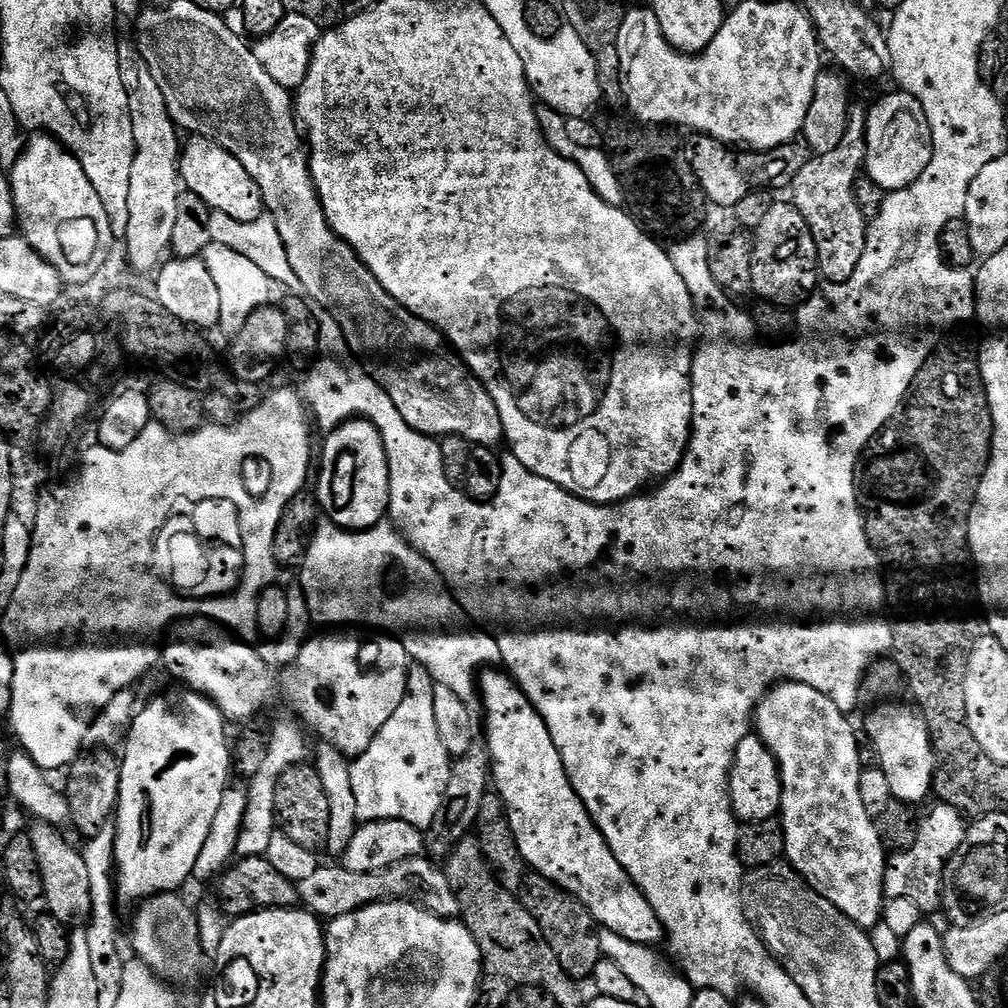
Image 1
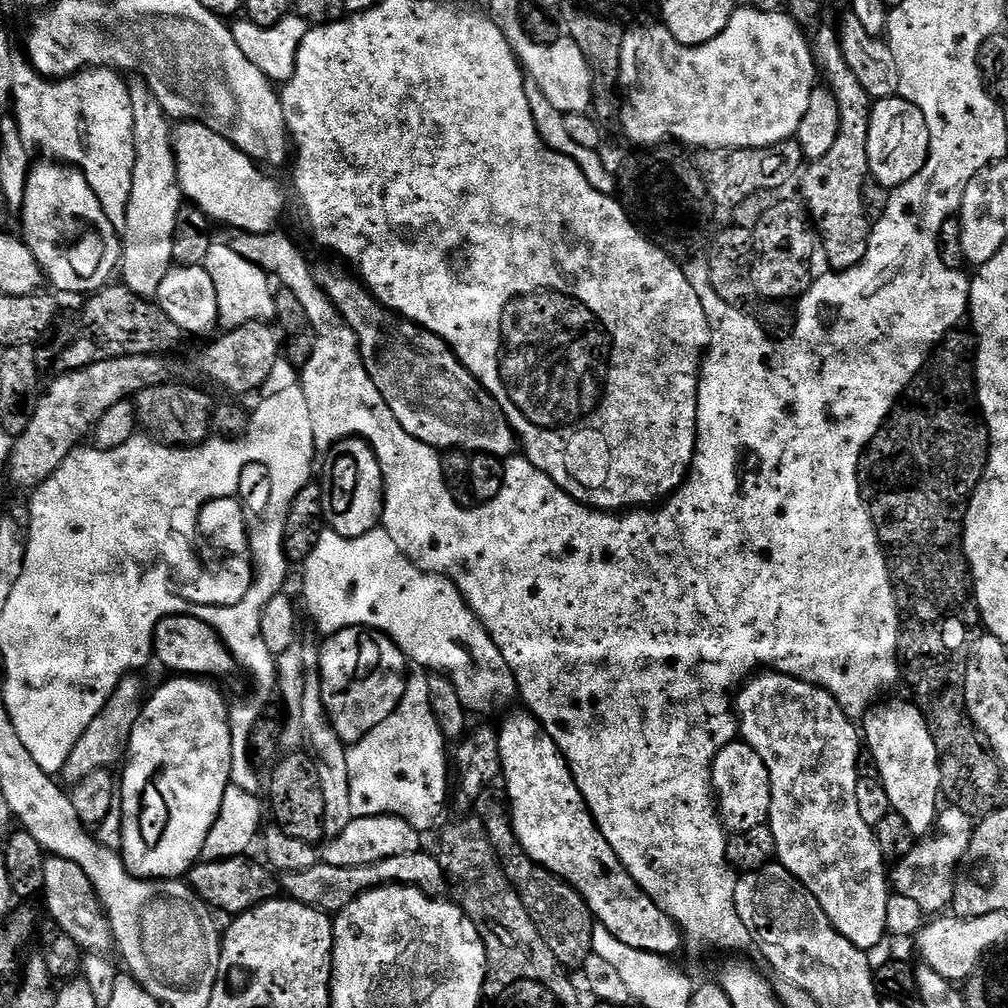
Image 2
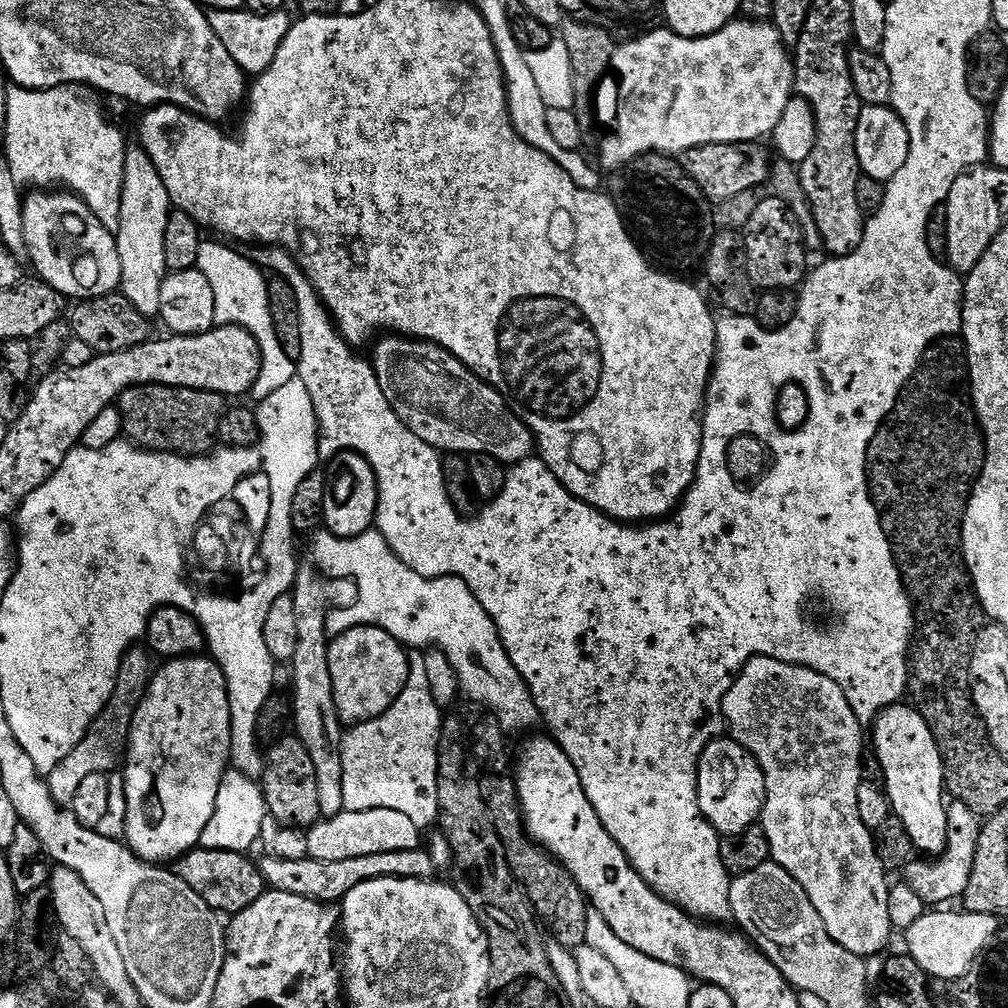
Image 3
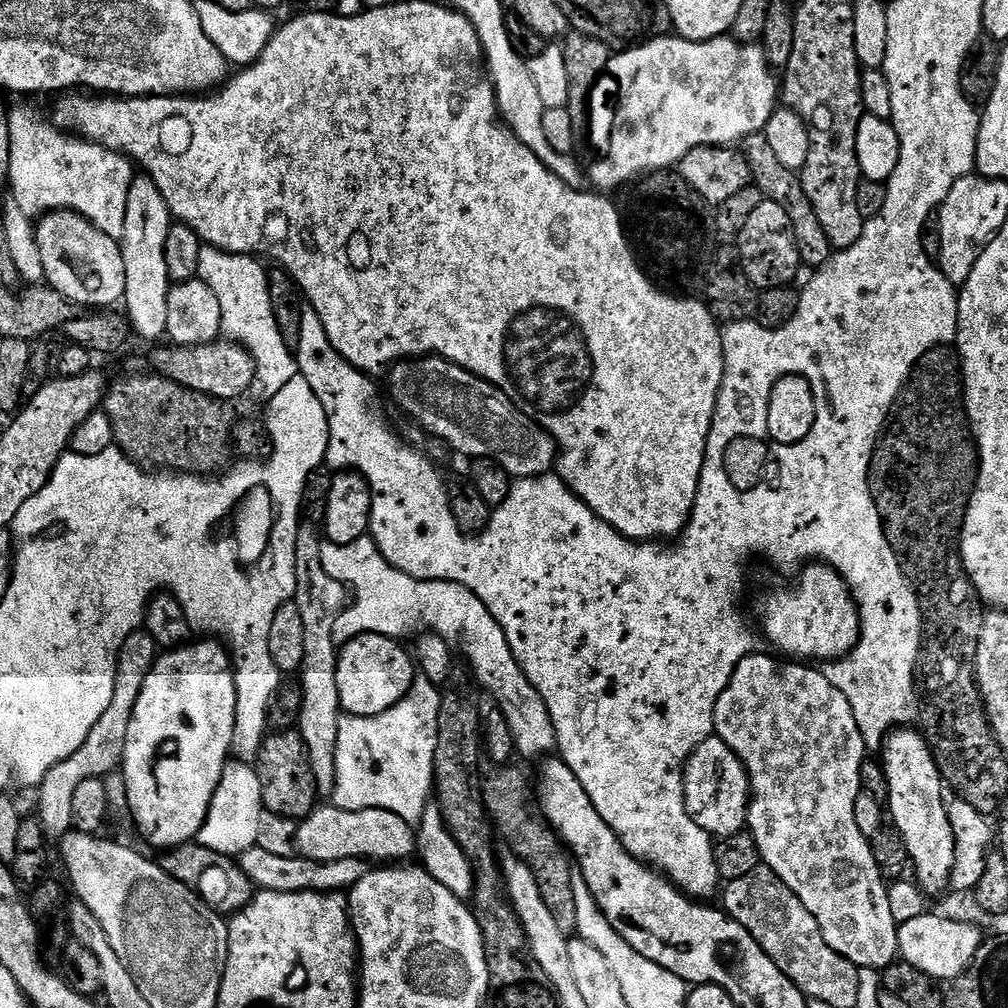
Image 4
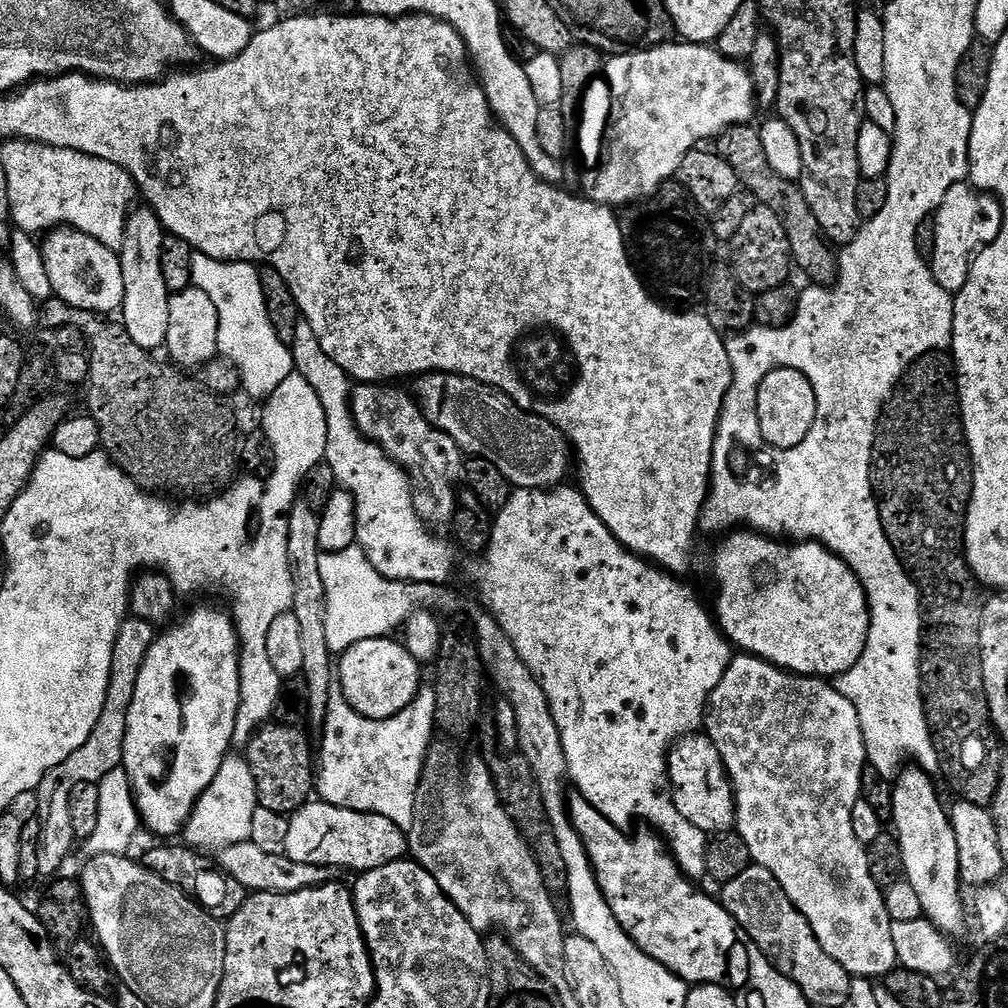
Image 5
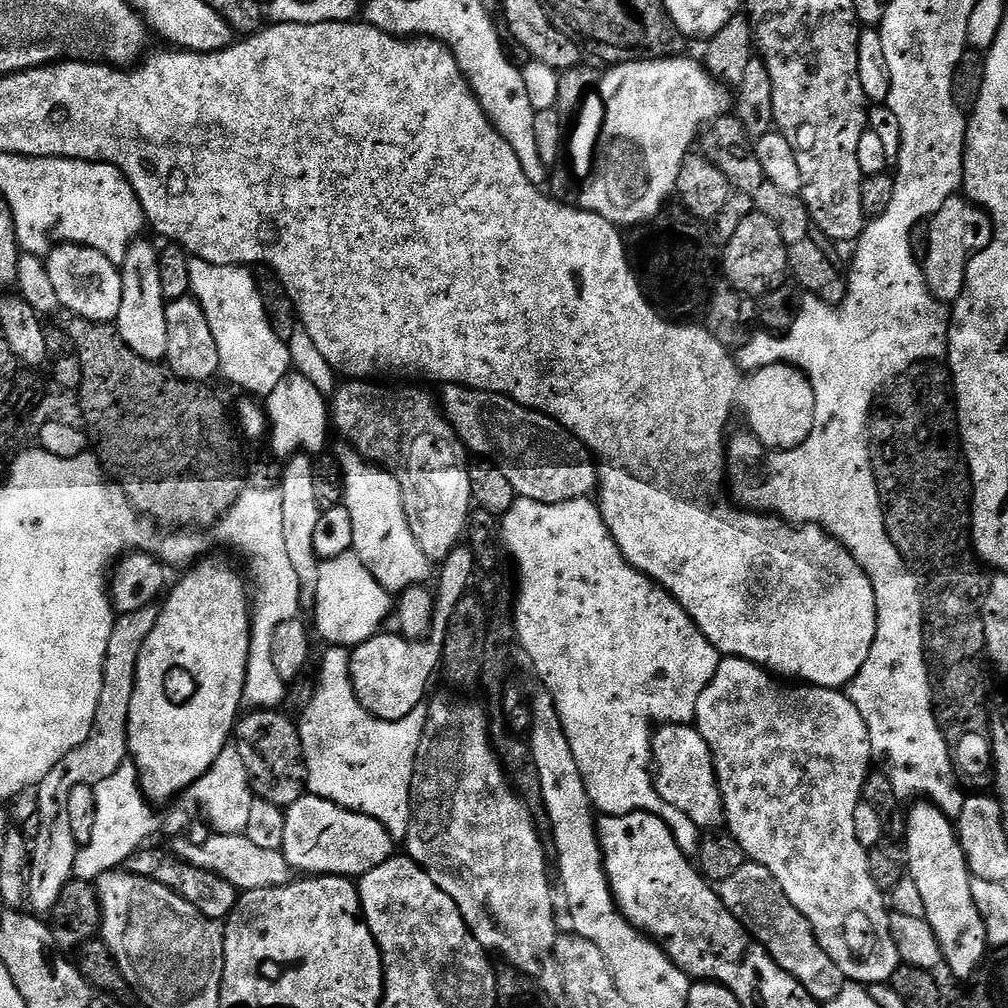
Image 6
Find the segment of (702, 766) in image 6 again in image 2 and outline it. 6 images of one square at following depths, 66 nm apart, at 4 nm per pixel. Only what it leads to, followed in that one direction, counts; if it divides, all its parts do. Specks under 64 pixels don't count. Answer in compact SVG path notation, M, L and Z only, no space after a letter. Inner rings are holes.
M737 738L714 758L712 763L712 791L720 820L729 833L754 830L754 826L768 823L770 810L770 774L766 762L750 745Z

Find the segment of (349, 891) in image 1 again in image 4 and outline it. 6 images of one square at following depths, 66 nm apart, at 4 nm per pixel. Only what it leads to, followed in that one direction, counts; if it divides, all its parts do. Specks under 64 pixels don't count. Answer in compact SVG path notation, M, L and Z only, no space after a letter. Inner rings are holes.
M258 847L242 853L238 863L253 886L266 892L344 892L353 888L370 871L369 861L358 858L342 858L334 862L307 860L299 854L278 858L278 854L269 854Z

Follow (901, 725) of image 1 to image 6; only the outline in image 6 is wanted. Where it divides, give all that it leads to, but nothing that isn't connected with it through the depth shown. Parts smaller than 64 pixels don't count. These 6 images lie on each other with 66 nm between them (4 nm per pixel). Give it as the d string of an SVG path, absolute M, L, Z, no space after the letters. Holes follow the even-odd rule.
M913 803L912 808L906 812L906 872L916 883L922 893L922 902L926 902L926 919L934 930L934 934L940 943L941 957L946 961L946 968L953 972L960 980L971 981L979 973L986 957L990 952L988 931L984 925L982 914L971 892L973 875L968 870L968 863L964 857L964 851L960 845L960 837L953 821L945 816L939 808L929 804Z

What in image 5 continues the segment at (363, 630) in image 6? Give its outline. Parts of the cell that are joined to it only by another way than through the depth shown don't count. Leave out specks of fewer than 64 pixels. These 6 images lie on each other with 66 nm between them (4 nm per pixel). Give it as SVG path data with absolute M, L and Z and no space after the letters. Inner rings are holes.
M353 546L341 552L329 552L321 555L320 569L322 582L326 586L326 594L331 607L326 614L326 638L333 654L342 654L350 646L370 638L391 637L395 630L403 629L404 623L412 612L420 610L440 610L438 608L452 608L456 600L447 591L447 587L439 584L410 584L403 580L387 580L366 558L366 554L359 546Z

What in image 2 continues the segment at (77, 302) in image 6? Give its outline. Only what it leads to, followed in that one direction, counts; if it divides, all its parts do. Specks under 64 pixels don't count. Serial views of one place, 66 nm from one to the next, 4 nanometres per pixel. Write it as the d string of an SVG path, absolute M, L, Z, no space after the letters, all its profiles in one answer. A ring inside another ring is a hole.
M44 162L27 173L25 188L22 191L22 207L18 216L24 223L22 239L34 254L47 283L53 284L60 292L84 292L91 294L100 291L113 279L112 271L117 271L120 259L121 237L114 225L113 217L104 213L96 195L89 187L80 169L59 162Z

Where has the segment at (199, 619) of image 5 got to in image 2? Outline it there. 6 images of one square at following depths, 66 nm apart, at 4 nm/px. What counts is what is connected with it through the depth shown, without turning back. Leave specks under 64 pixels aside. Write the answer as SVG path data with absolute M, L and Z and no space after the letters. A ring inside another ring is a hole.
M181 676L168 678L164 685L156 693L149 695L144 702L144 709L140 712L138 722L134 726L134 734L128 743L128 755L124 768L124 784L118 788L118 808L124 811L124 817L120 820L120 844L119 851L124 857L124 864L131 876L137 876L140 880L175 880L187 877L192 871L192 865L201 859L206 842L206 834L214 826L218 818L218 810L222 810L222 794L230 787L230 762L232 761L232 739L230 738L230 722L228 713L230 711L229 701L224 701L224 696L215 688L213 681L199 676Z

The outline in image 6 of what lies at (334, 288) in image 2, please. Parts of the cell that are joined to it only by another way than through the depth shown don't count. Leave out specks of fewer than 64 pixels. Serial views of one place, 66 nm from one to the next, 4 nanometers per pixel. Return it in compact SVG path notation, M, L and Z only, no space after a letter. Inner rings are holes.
M445 384L441 392L444 393L439 393L438 403L444 417L452 424L452 429L459 434L465 449L477 457L494 461L502 470L502 474L510 478L510 486L514 486L517 497L525 496L534 502L553 504L583 500L597 491L598 464L592 452L557 420L552 420L541 412L535 412L533 408L523 408L509 396L468 388L465 384Z

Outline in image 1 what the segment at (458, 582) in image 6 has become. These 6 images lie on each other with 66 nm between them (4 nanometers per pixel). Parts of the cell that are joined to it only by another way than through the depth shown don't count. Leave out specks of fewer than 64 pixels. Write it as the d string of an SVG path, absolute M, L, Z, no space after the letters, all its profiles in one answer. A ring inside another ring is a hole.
M348 630L329 632L332 632L329 636L313 635L304 641L290 672L293 684L291 711L309 729L312 727L320 735L319 739L323 743L334 746L343 756L355 758L368 749L378 730L382 730L382 726L390 722L394 710L402 706L402 698L406 698L408 693L410 657L399 639L388 634L372 634L376 636L363 640L360 636L351 636L348 633L351 631Z

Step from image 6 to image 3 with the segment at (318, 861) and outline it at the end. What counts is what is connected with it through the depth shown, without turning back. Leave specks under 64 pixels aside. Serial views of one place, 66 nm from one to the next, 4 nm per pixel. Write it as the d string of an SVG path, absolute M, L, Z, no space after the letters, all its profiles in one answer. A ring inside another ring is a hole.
M362 810L339 812L337 816L321 819L306 832L308 854L313 860L342 862L342 858L362 858L362 854L390 854L390 850L414 850L421 847L422 830L398 814L398 810Z

